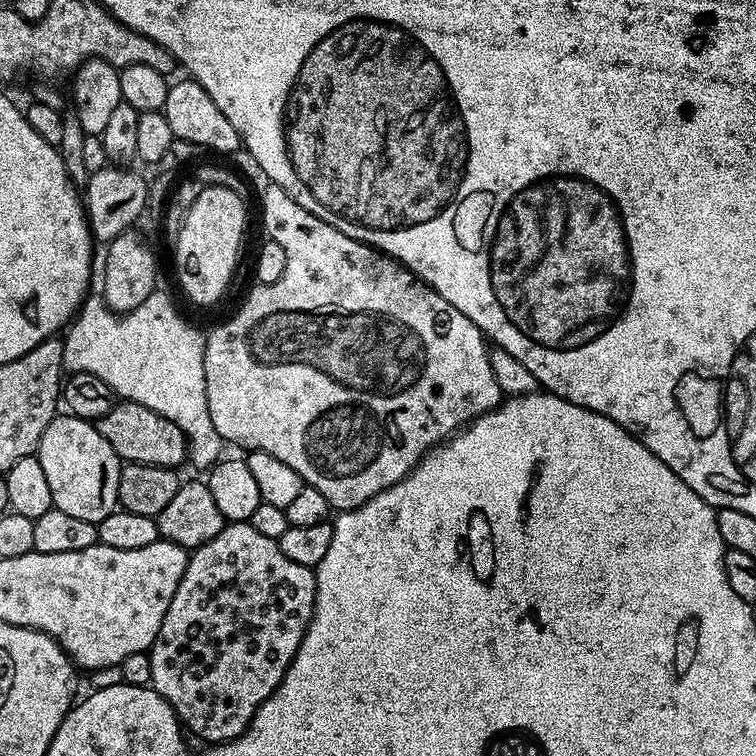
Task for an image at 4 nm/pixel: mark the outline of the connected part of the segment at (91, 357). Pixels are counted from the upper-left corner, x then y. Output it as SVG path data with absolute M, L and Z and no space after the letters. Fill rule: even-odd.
M163 290L152 292L142 306L123 314L111 311L99 295L89 295L67 332L68 336L63 337L64 368L69 373L98 374L98 378L102 378L102 382L106 382L106 386L110 386L117 397L133 400L162 414L162 418L170 418L170 422L174 422L174 426L178 426L188 440L188 460L194 467L208 470L221 459L220 451L226 448L226 441L218 434L218 430L214 430L206 402L205 333L200 333L194 325L187 324L180 317L175 302Z

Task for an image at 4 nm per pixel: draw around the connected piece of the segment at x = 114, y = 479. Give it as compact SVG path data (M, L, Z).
M57 414L42 434L38 455L55 508L66 510L66 514L73 518L83 518L85 522L95 525L117 511L122 461L114 446L110 446L110 442L98 434L93 421L71 414Z

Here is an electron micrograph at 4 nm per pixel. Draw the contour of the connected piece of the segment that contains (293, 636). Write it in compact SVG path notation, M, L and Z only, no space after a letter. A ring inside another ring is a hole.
M228 522L224 529L210 542L195 549L188 557L188 565L182 574L182 582L178 582L178 590L174 590L174 598L170 602L170 610L166 610L166 618L162 618L162 626L158 630L158 638L152 643L150 657L152 662L152 679L150 687L176 712L181 725L189 733L193 732L200 740L208 740L209 745L225 744L228 740L236 740L244 735L250 726L256 709L266 698L270 698L280 687L282 678L290 671L292 660L296 657L298 646L306 634L309 624L312 623L312 611L316 605L316 573L306 566L298 566L298 562L290 562L286 554L282 554L279 543L260 534L250 522Z

